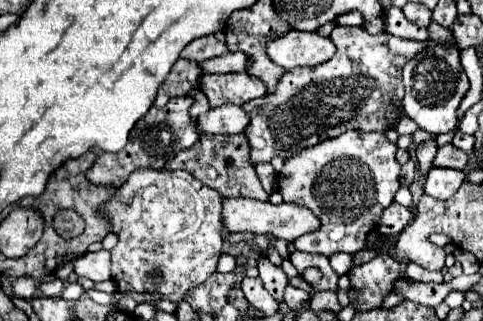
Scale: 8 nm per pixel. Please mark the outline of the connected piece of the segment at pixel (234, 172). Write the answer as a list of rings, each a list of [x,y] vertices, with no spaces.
[[[200,133],[200,139],[190,147],[178,151],[172,159],[166,161],[166,169],[184,169],[200,179],[204,185],[218,189],[224,197],[248,197],[268,201],[268,193],[262,189],[254,167],[248,159],[248,141],[244,135],[208,135]]]

